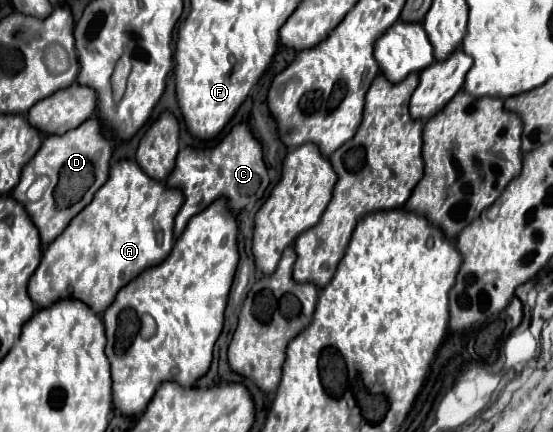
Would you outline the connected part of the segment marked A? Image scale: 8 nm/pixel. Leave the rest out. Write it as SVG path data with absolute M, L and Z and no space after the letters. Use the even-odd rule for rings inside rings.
M122 159L110 167L108 181L96 191L92 203L84 207L84 211L70 221L70 225L54 239L48 247L44 247L42 261L34 271L28 293L38 307L48 307L62 297L76 297L88 303L94 311L104 313L106 307L114 301L114 295L120 287L134 279L148 265L160 263L166 259L174 245L174 217L184 203L184 195L180 189L166 187L164 181L156 181L148 177L142 167L134 159ZM162 231L164 239L158 245L156 233Z

